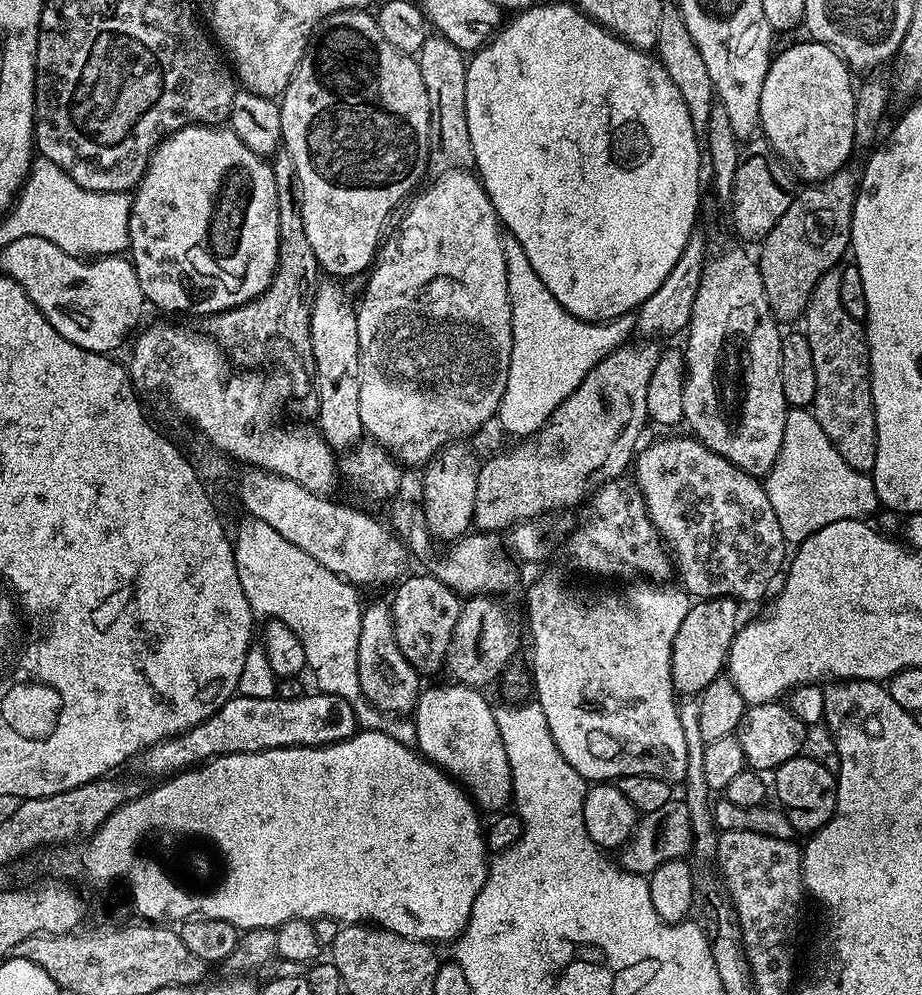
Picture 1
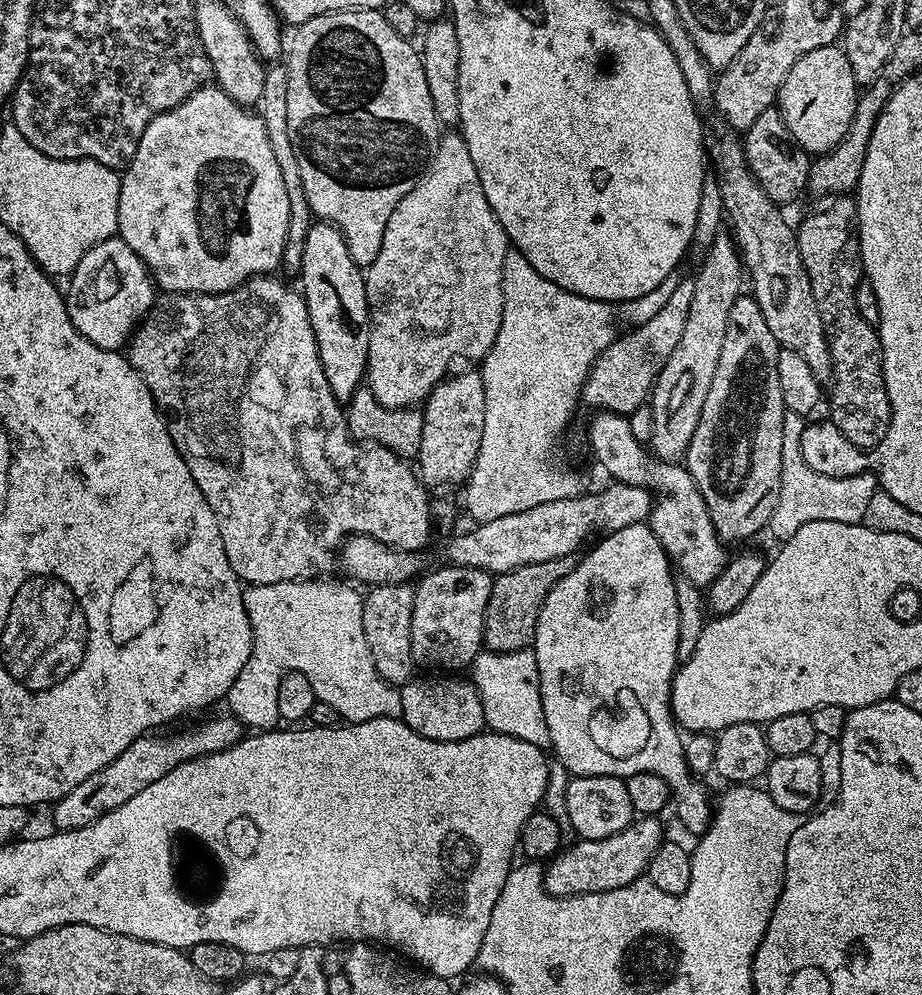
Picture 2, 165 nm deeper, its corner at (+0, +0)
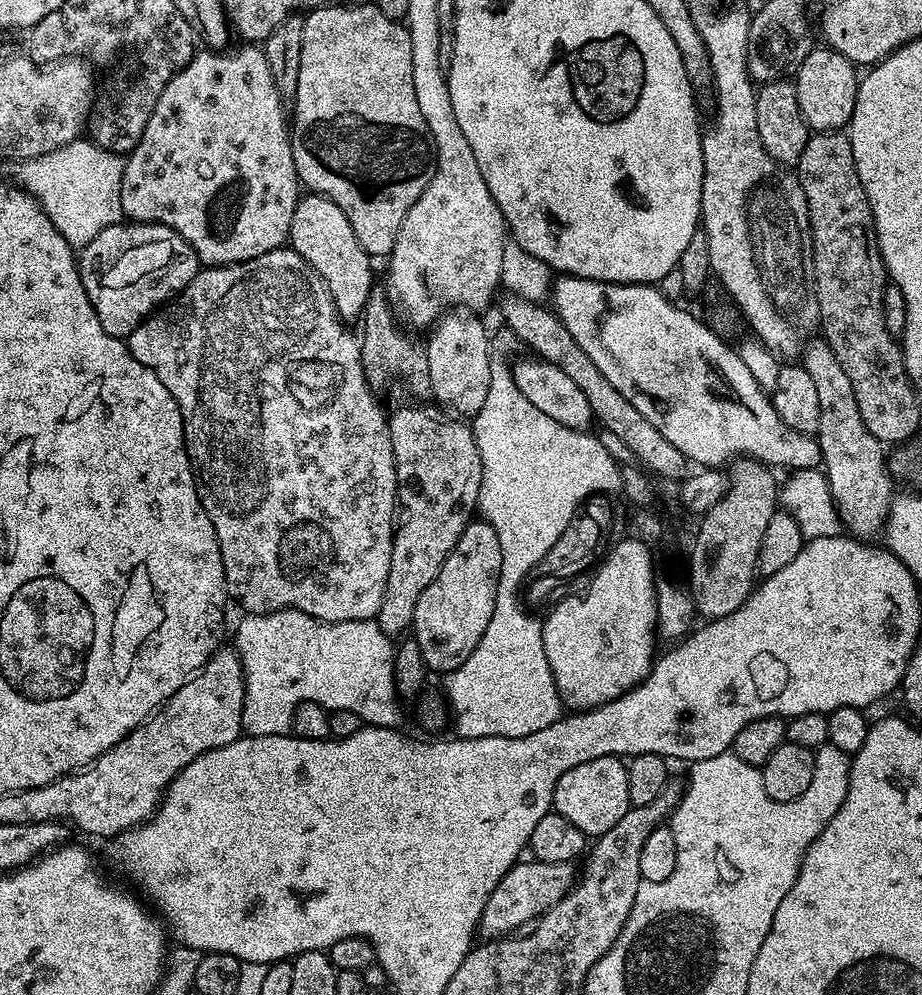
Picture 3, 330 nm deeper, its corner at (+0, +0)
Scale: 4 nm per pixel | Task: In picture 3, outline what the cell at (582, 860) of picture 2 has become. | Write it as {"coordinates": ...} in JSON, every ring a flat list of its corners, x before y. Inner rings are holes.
{"coordinates":[[531,858,525,859,523,862,517,862,494,886,494,890,490,894,490,898,480,915,479,935,484,938,502,938,515,930,523,929,520,928,523,924,529,923,528,925,531,925,533,921,543,916,549,908,558,903,572,889,577,879,578,868,575,863,542,862,541,860]]}

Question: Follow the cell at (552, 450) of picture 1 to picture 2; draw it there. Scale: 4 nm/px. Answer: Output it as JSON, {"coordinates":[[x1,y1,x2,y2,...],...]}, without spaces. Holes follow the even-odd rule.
{"coordinates":[[681,278,678,287,674,290,674,295,670,297,670,302,650,318,650,322,642,322,640,325,633,327,632,332,617,335,616,339,596,357,596,363,588,372,588,377,584,383,582,393,583,403,589,404,592,410,603,410,606,412,617,412,619,416,628,416,634,410,645,407,649,399,652,385,656,383,656,376,662,370,666,358,674,354,674,346,678,346,679,340,682,339,682,330,686,327,686,318,690,314,690,302,694,298,694,279]]}

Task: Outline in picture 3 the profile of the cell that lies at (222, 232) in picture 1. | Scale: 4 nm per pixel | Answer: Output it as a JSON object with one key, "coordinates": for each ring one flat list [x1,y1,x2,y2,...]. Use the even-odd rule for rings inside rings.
{"coordinates":[[244,42,239,46,241,48,232,46,227,50,197,51,190,63,181,72,176,72,174,78,170,78,170,82,162,90,162,94,150,114,150,122,146,122,146,130,142,134,138,146,134,146,134,150,127,153,124,161,122,210,125,217,138,224,170,226,179,236,186,238,186,242,190,242,190,246,196,251,201,265,204,266,237,264,243,260,258,258,275,248,285,247,296,203,299,202,302,195,302,185,294,166,290,124,286,119,286,104,274,86,274,77,270,75,270,66,266,66,264,49,252,42]]}

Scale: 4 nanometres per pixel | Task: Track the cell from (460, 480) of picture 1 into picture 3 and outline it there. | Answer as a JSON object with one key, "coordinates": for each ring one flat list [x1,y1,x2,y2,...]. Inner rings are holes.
{"coordinates":[[468,310,449,311,436,321,430,332,432,337,426,340,433,397,461,418,475,417,490,390,494,353,488,349,488,332,476,316,479,315]]}

